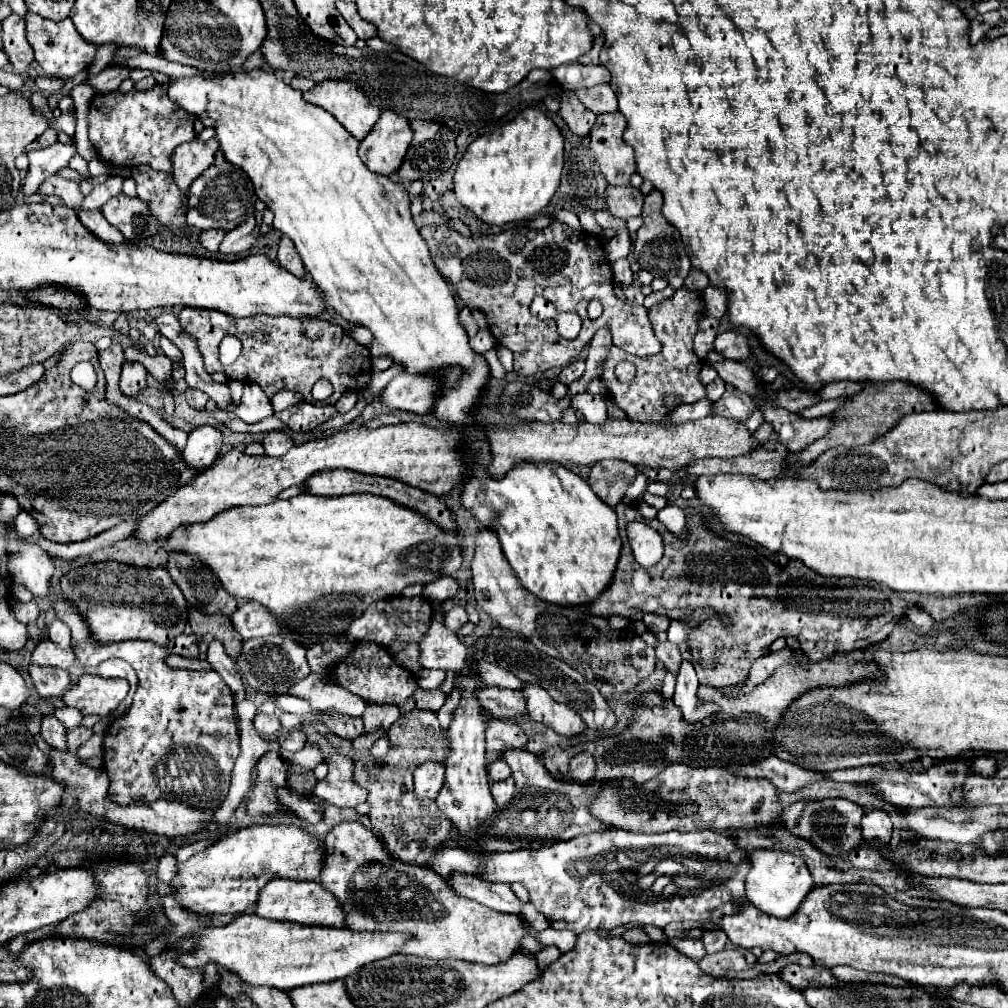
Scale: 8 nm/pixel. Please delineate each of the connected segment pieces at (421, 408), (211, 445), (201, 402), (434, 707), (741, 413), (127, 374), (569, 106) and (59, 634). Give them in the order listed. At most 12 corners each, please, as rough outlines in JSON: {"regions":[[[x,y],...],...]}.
{"regions":[[[400,373],[382,391],[390,409],[426,413],[442,387],[432,375]],[[200,425],[188,435],[182,459],[192,469],[210,467],[222,431]],[[186,389],[186,401],[194,409],[204,409],[208,395]],[[416,691],[416,707],[438,711],[446,695],[442,691]],[[740,391],[714,403],[716,415],[746,421],[756,401]],[[124,361],[120,391],[136,395],[146,387],[144,365]],[[574,91],[560,101],[560,115],[576,135],[588,135],[596,115]],[[54,619],[48,627],[50,641],[70,647],[70,629]]]}

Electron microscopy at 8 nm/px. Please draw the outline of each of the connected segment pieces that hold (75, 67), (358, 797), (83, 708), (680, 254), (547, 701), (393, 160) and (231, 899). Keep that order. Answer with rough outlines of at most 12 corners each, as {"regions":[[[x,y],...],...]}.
{"regions":[[[28,11],[26,39],[46,77],[70,79],[98,47],[76,35],[70,17]],[[330,757],[328,775],[314,795],[338,807],[364,803],[354,761]],[[82,675],[62,695],[82,715],[104,717],[128,693],[124,679]],[[662,193],[646,195],[634,257],[642,269],[684,285],[690,259],[664,219]],[[526,683],[528,715],[568,739],[586,725],[574,709],[556,703],[536,683]],[[382,111],[360,159],[394,175],[412,141],[408,119]],[[290,825],[220,837],[170,883],[200,915],[246,913],[296,869],[312,881],[324,844]]]}

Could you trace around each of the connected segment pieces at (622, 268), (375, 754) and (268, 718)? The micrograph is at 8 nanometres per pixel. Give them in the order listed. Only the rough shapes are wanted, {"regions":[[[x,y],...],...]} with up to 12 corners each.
{"regions":[[[628,259],[612,263],[614,279],[622,285],[630,285],[634,273]],[[388,738],[378,739],[370,750],[377,761],[387,754]],[[260,713],[254,721],[258,735],[276,737],[278,717]]]}

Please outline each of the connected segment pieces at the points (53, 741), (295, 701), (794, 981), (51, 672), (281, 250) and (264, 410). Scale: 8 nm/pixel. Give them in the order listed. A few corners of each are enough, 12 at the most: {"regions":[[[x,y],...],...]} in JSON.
{"regions":[[[54,715],[44,717],[42,739],[66,749],[66,727]],[[292,695],[272,697],[286,713],[306,715],[314,711],[304,699]],[[786,965],[784,983],[808,987],[834,987],[834,973],[826,967]],[[30,665],[36,691],[48,699],[70,687],[70,675],[56,667]],[[288,237],[280,239],[276,261],[304,277],[304,263]],[[244,385],[240,405],[213,415],[221,423],[240,417],[256,423],[274,415],[258,385]]]}

